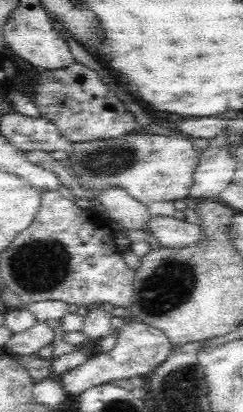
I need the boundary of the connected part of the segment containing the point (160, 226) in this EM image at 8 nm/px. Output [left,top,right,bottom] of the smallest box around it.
[147,215,204,248]

